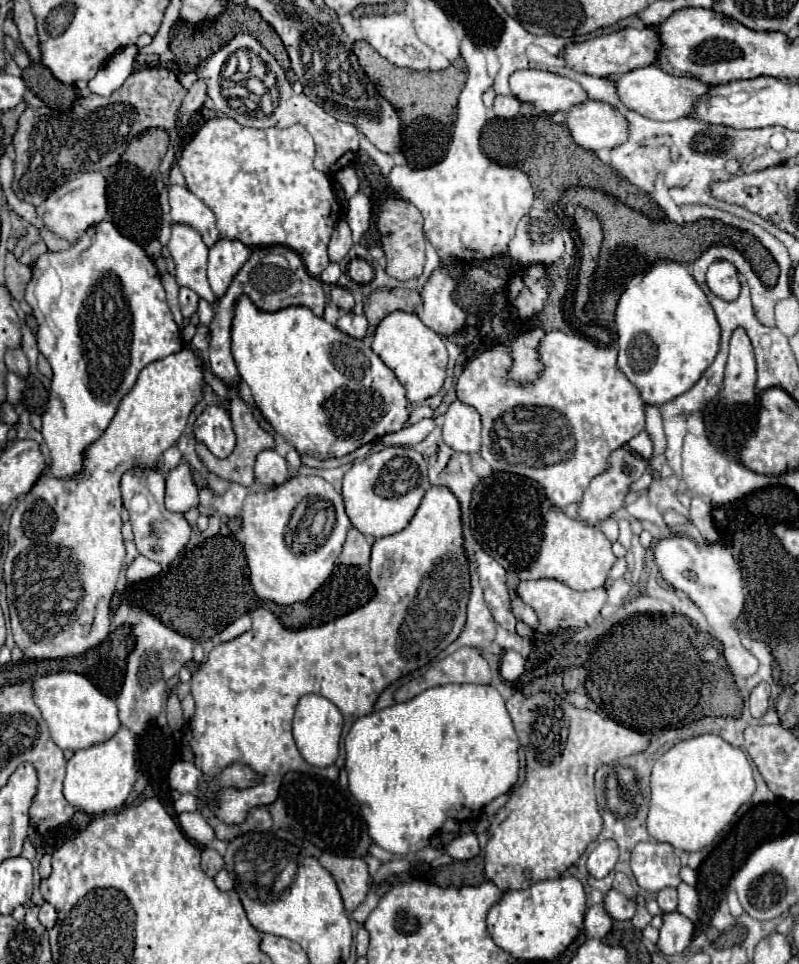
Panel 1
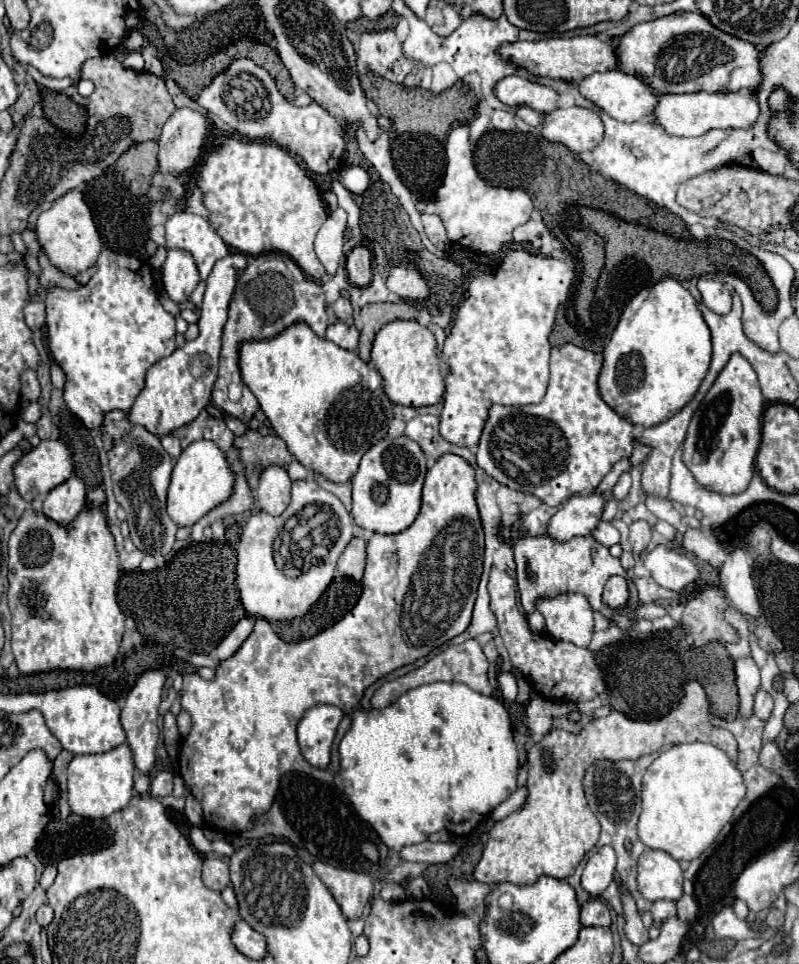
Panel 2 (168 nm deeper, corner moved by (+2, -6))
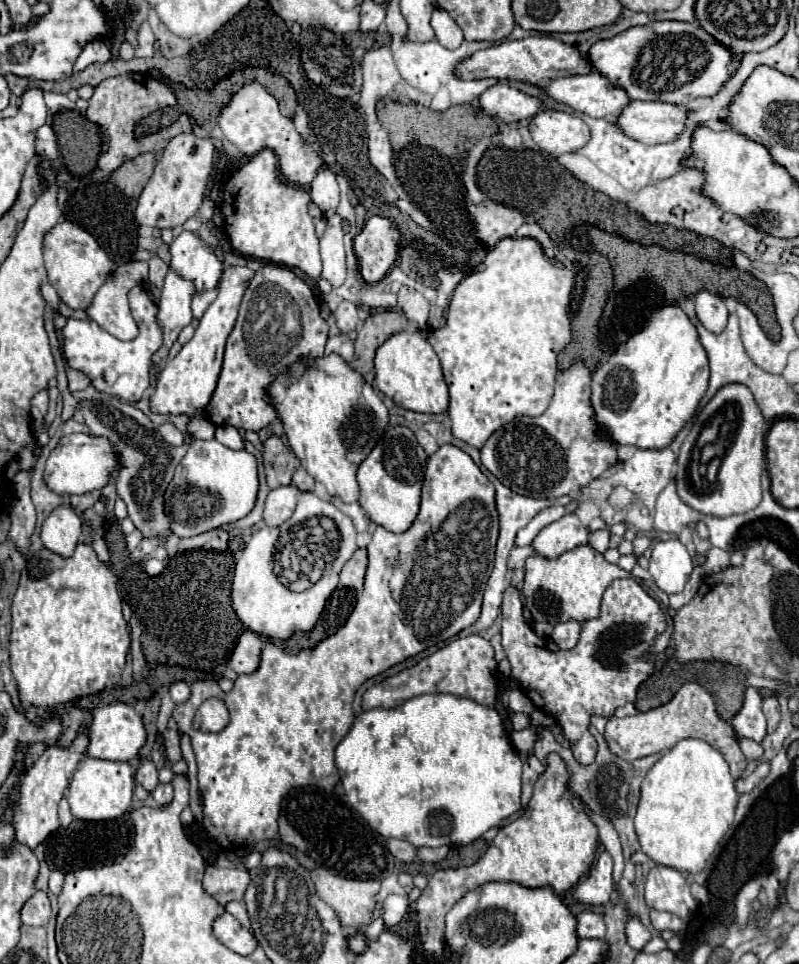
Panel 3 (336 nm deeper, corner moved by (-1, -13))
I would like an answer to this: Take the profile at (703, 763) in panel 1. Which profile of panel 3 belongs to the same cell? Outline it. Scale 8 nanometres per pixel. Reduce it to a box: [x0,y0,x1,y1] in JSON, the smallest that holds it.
[634,739,738,873]

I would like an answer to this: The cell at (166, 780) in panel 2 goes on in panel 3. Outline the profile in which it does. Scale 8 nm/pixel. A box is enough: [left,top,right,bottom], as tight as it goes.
[152,783,174,805]

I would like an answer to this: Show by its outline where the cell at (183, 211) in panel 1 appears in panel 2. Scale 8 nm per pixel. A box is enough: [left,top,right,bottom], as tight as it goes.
[165,212,229,310]

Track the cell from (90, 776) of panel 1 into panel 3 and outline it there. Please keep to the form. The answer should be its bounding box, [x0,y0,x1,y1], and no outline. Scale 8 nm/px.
[68,757,134,821]

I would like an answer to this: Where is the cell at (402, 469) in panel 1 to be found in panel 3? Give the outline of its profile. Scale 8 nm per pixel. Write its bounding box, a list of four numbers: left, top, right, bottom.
[358,427,426,533]

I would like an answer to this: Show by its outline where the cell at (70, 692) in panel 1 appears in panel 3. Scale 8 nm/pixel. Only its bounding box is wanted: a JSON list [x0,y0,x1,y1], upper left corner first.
[82,703,146,761]

